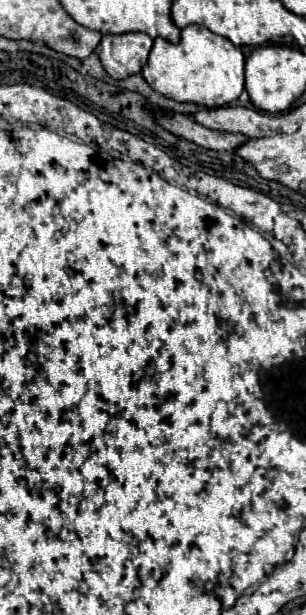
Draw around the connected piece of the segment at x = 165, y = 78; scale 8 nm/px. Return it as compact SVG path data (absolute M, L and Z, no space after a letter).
M191 24L181 30L181 40L177 44L155 38L141 75L151 88L171 100L219 108L231 104L243 92L244 66L245 56L240 47L233 46L231 40L213 34L203 26Z

